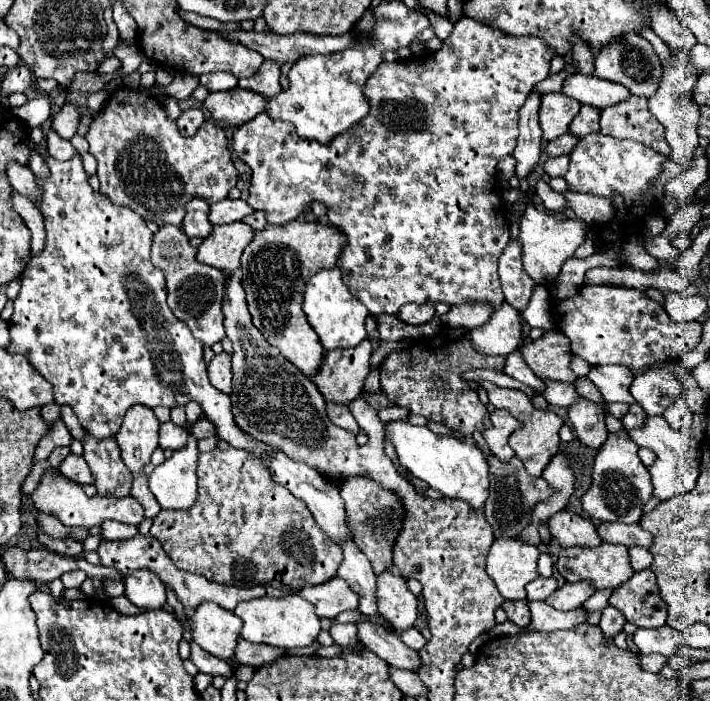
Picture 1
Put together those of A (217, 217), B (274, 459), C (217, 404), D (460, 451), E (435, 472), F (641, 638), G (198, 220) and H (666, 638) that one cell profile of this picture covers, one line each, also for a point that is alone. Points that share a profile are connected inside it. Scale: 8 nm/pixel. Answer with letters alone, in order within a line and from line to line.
A
B C
D E
F H
G

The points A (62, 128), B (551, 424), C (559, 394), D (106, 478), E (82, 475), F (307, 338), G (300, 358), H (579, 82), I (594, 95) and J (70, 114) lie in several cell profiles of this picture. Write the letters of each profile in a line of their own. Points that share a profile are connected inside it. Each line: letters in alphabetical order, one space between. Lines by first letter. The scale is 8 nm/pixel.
A J
B
C
D
E
F G
H I

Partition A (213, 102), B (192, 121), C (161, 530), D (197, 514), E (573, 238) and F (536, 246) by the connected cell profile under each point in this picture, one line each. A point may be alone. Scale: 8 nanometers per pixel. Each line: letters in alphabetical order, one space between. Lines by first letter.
A
B
C D
E F

